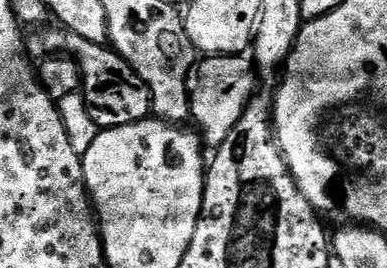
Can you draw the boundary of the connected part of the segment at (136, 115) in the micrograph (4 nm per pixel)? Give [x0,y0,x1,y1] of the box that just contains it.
[28,26,152,130]

